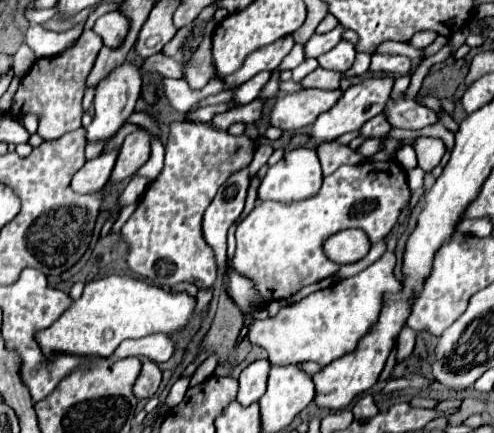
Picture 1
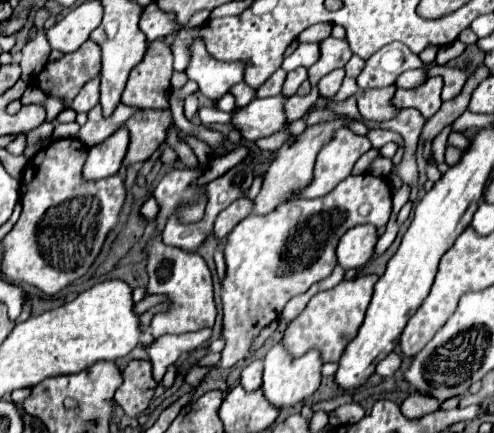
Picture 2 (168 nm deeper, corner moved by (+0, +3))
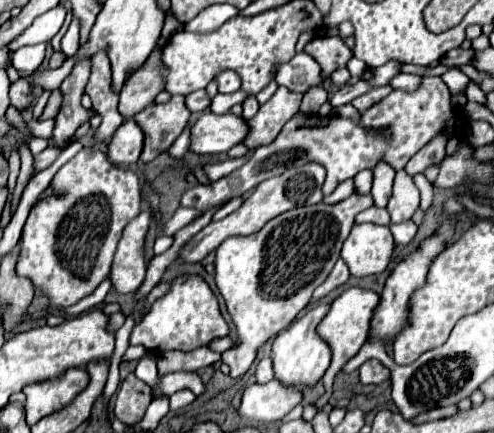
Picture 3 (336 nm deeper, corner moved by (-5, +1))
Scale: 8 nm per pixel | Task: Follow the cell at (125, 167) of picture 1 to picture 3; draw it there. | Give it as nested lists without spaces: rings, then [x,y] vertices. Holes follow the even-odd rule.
[[[171,96],[169,102],[149,104],[139,114],[135,114],[133,120],[141,126],[145,134],[141,162],[151,162],[155,156],[165,152],[185,130],[189,114],[191,112],[185,106],[185,96]]]

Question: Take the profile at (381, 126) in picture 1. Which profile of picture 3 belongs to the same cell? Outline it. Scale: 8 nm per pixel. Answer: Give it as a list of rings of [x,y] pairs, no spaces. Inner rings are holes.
[[[353,180],[343,182],[341,186],[337,186],[337,190],[335,190],[331,196],[323,198],[323,202],[325,202],[325,204],[337,204],[337,202],[341,202],[341,200],[349,198],[351,194],[353,194]]]

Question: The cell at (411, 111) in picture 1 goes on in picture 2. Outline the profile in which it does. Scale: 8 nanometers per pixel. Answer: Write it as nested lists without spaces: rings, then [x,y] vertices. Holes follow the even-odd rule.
[[[396,86],[388,88],[376,88],[376,90],[366,90],[358,98],[358,110],[364,120],[376,120],[376,122],[386,122],[392,120],[400,108],[392,102],[392,96],[396,92]]]

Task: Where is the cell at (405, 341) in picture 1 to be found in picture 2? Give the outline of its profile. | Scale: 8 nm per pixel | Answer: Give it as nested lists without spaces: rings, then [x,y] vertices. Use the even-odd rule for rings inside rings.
[[[392,352],[392,354],[388,354],[388,356],[376,366],[376,372],[378,372],[380,376],[388,378],[388,376],[392,376],[392,374],[400,368],[400,364],[402,364],[402,354]]]

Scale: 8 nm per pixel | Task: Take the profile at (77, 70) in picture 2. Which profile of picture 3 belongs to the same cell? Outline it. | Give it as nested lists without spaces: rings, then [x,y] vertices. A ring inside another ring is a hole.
[[[97,52],[91,58],[91,78],[85,92],[89,94],[93,108],[101,116],[102,122],[96,129],[94,138],[109,138],[123,122],[118,111],[119,94],[111,86],[111,66],[105,52]]]

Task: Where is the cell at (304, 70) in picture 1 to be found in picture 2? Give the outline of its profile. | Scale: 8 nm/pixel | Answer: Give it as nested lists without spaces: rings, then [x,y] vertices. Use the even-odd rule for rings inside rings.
[[[300,66],[298,70],[288,72],[286,82],[284,82],[284,90],[282,90],[282,94],[284,94],[284,96],[292,96],[292,94],[296,92],[296,88],[298,88],[298,86],[300,86],[306,78],[308,78],[308,70],[306,70],[304,66]]]

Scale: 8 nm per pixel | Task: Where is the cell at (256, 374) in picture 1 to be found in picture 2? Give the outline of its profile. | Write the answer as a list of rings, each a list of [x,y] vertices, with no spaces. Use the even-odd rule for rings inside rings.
[[[254,360],[242,370],[240,384],[246,392],[254,392],[262,386],[262,360]]]

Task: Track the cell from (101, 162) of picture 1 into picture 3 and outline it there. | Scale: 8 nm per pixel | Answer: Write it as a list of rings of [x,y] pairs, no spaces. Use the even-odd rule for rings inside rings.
[[[125,120],[113,134],[107,158],[117,166],[133,164],[139,160],[141,152],[143,152],[143,132],[135,120]]]

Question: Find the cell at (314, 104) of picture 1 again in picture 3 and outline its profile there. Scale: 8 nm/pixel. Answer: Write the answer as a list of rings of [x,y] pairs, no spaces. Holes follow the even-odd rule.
[[[205,112],[191,128],[189,152],[193,154],[221,154],[241,144],[249,128],[245,120],[233,114],[217,116],[213,112]]]

